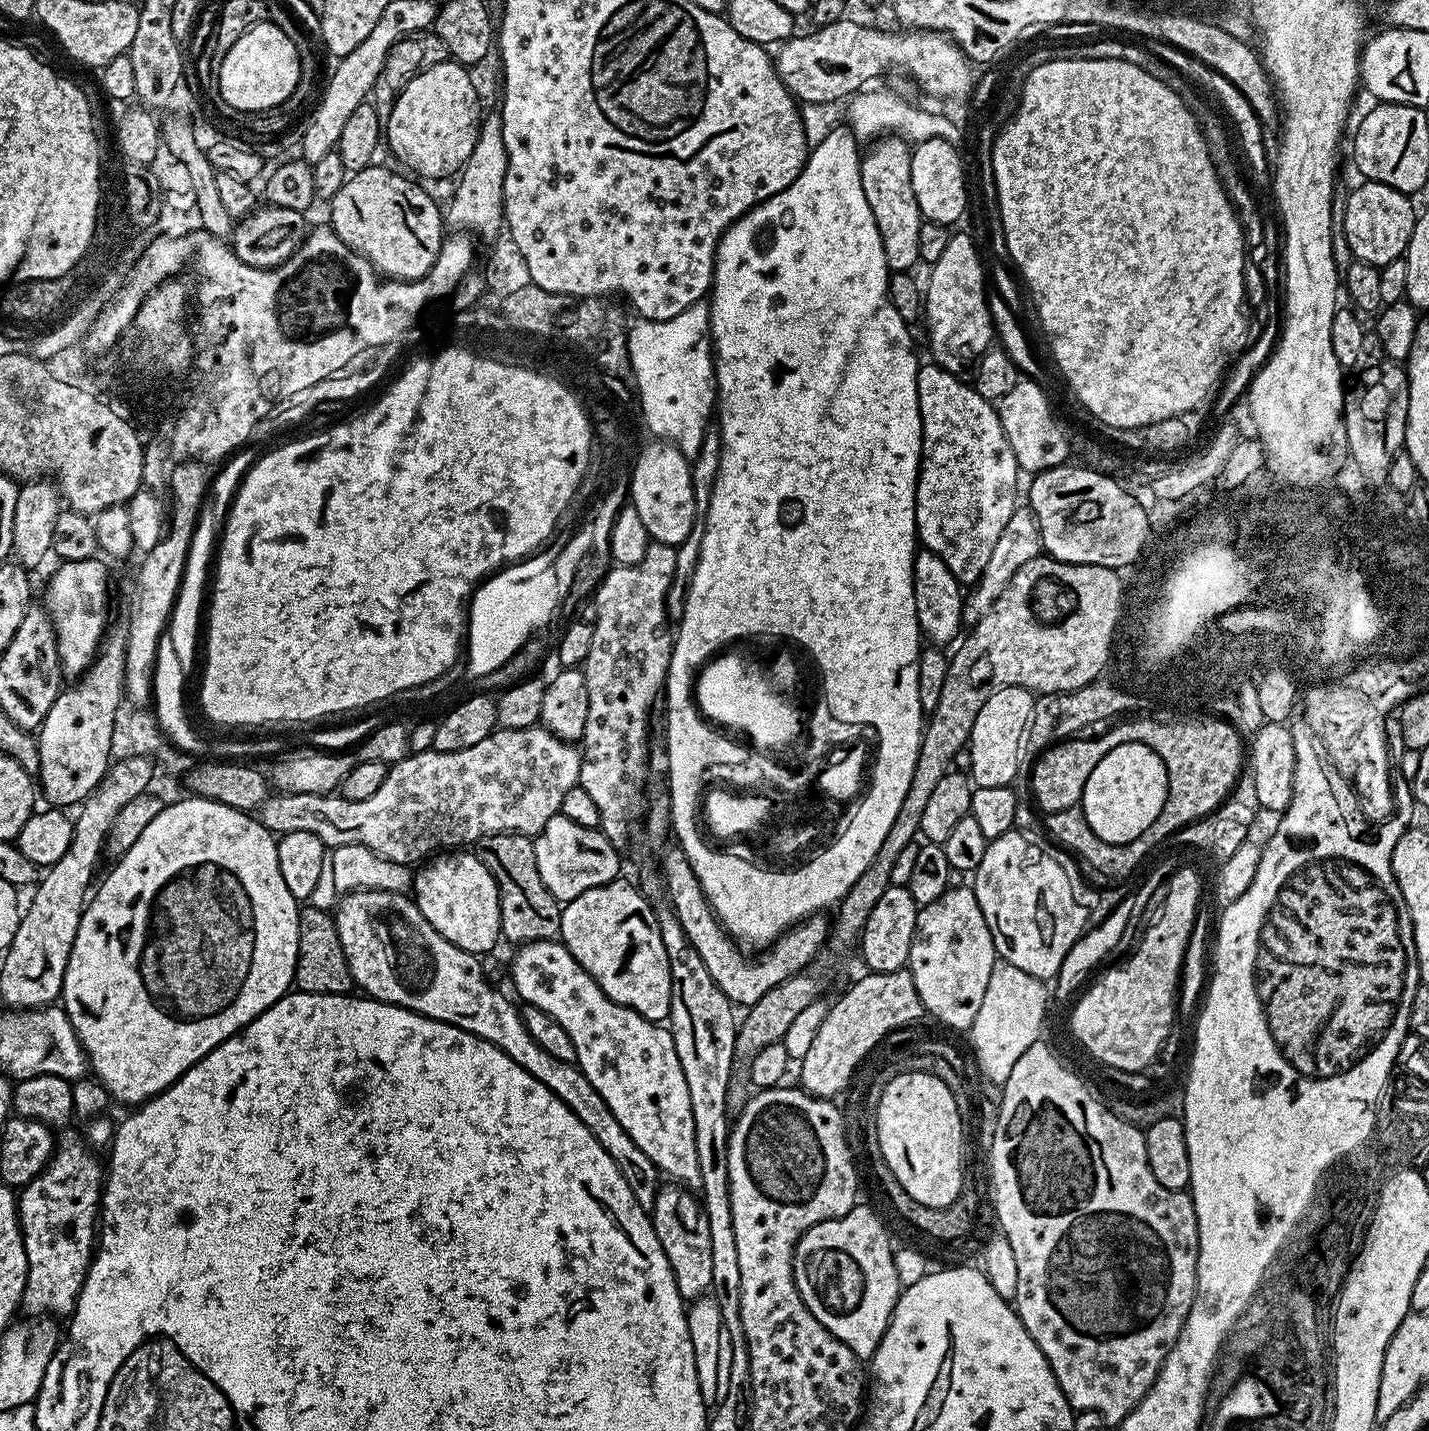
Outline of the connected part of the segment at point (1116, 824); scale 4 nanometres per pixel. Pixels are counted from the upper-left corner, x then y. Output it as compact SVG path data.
M1126 742L1114 746L1088 769L1088 777L1078 797L1086 822L1102 842L1129 844L1134 842L1158 818L1166 802L1168 771L1150 746Z

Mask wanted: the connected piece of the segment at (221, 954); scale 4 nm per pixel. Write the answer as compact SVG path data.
M201 798L188 799L190 800L176 800L173 804L165 803L154 818L154 822L150 822L150 826L146 826L146 830L142 830L142 834L138 834L138 842L134 842L134 846L130 846L130 850L126 850L123 856L119 857L113 863L116 865L113 866L112 873L101 882L100 889L96 893L95 891L91 893L90 899L87 901L86 907L81 914L81 922L78 926L77 936L74 938L73 948L70 950L69 964L65 970L62 1007L66 1015L70 1018L70 1026L74 1026L74 1030L78 1034L80 1045L84 1047L84 1055L88 1058L91 1071L96 1071L94 1073L95 1079L103 1085L105 1091L108 1092L109 1097L113 1101L121 1100L124 1104L132 1104L128 1106L139 1106L145 1100L151 1100L152 1097L157 1096L160 1092L165 1092L175 1080L179 1080L182 1073L193 1068L202 1057L214 1051L224 1040L235 1036L251 1020L258 1018L270 1006L274 1006L274 1002L281 1000L289 989L293 987L296 979L298 918L300 917L301 905L290 894L290 890L286 890L286 882L282 878L282 870L278 870L277 837L265 824L261 824L255 815L249 814L247 811L240 811L237 808L231 808L230 805L220 804L214 800Z

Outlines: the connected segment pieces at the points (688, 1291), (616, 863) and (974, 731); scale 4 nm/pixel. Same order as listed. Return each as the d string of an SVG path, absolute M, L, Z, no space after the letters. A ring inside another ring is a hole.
M661 1187L657 1191L650 1215L654 1234L658 1234L658 1242L662 1242L662 1250L670 1262L670 1270L674 1274L678 1294L685 1302L691 1302L700 1299L712 1287L714 1254L710 1254L710 1226L708 1219L702 1215L697 1197L683 1192L680 1189L683 1187L672 1187L676 1188Z
M559 814L550 818L539 836L535 837L536 861L538 874L542 874L542 882L546 882L546 890L554 894L554 898L567 902L578 898L591 888L609 884L622 872L622 859L617 845L613 844L603 831L586 826L578 826L578 822L570 822L570 818Z
M1018 686L995 689L990 698L982 702L982 710L978 710L978 718L974 718L974 726L970 730L966 745L970 750L970 762L974 769L970 780L975 787L1007 788L1013 783L1011 780L1020 772L1020 747L1025 747L1026 733L1035 711L1036 696L1027 688Z

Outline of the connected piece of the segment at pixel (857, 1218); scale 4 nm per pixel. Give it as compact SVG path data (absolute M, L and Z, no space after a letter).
M863 1206L852 1208L836 1220L823 1220L821 1224L806 1230L792 1253L792 1273L802 1302L806 1302L810 1314L814 1314L814 1318L818 1318L818 1322L822 1322L822 1326L830 1330L830 1334L842 1341L855 1356L871 1358L892 1321L892 1311L902 1291L898 1274L895 1273L893 1253L894 1245L888 1241L883 1222Z

